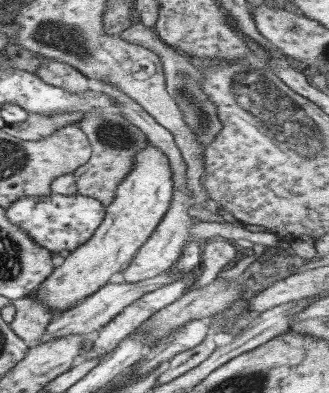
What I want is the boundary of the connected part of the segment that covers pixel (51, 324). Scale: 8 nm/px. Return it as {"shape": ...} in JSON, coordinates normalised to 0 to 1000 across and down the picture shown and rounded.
{"shape":[[[514,684],[486,692],[480,700],[462,702],[459,707],[410,715],[401,720],[328,720],[298,733],[283,748],[258,756],[252,766],[216,779],[198,794],[179,796],[161,804],[134,835],[134,855],[125,863],[103,868],[76,868],[85,888],[112,875],[125,875],[134,868],[149,868],[161,860],[198,860],[201,855],[234,855],[252,852],[271,858],[283,847],[292,847],[307,830],[325,824],[343,804],[359,794],[368,794],[386,776],[398,774],[407,763],[422,756],[471,738],[474,733],[489,733],[517,718],[526,718],[541,707]]]}

